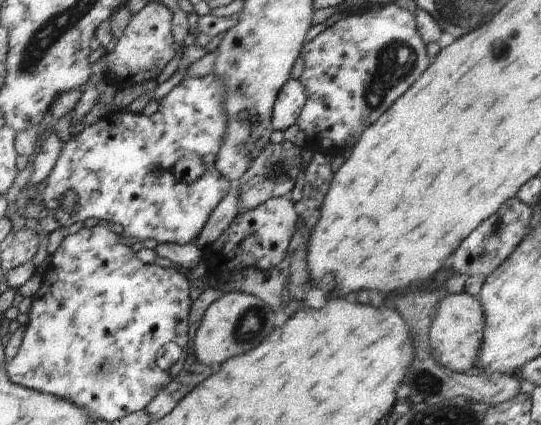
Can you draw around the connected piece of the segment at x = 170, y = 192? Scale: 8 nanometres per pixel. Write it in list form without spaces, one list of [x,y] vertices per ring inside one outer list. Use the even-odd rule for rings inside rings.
[[[212,73],[203,77],[189,77],[176,85],[165,97],[158,101],[158,110],[150,117],[132,112],[111,111],[100,121],[86,126],[68,143],[62,144],[60,157],[48,174],[46,187],[42,191],[44,207],[61,226],[74,225],[76,221],[99,219],[110,223],[120,223],[123,237],[136,237],[138,242],[154,239],[158,243],[184,245],[194,242],[206,225],[212,211],[228,195],[232,182],[224,179],[216,169],[216,155],[222,147],[226,135],[226,109],[224,109],[226,89],[222,81]],[[186,153],[201,155],[204,161],[204,175],[192,183],[178,181],[169,164],[182,159]],[[72,189],[78,195],[78,207],[72,213],[62,211],[60,197]]]

